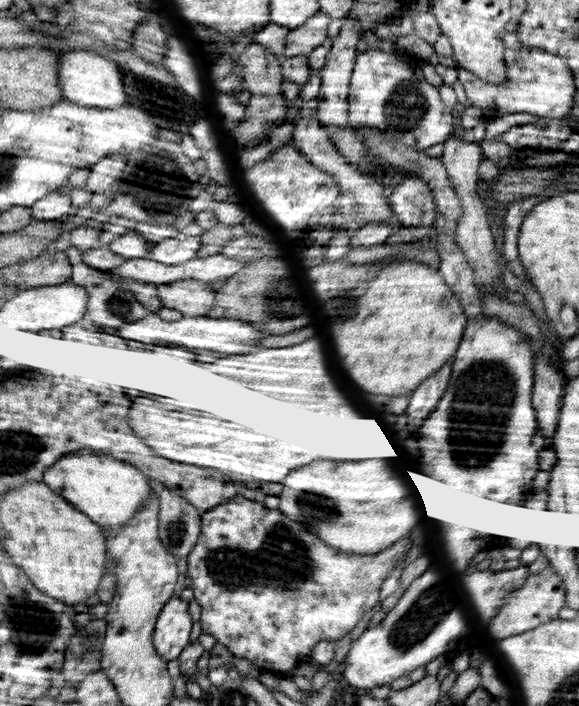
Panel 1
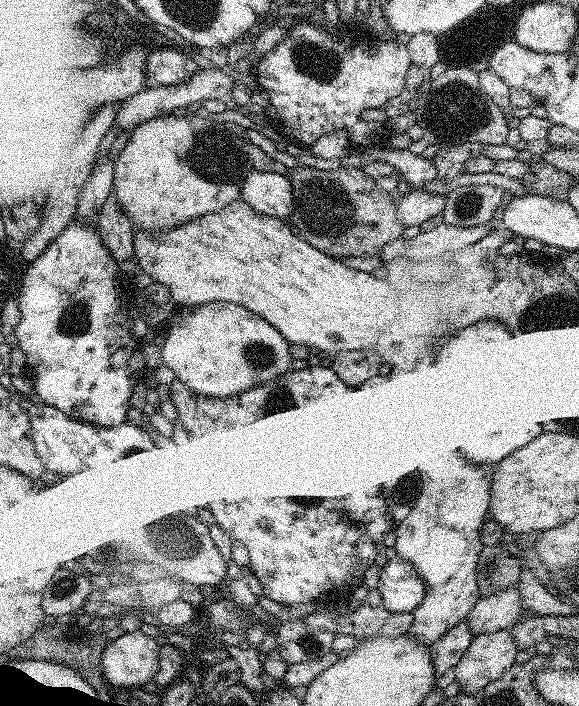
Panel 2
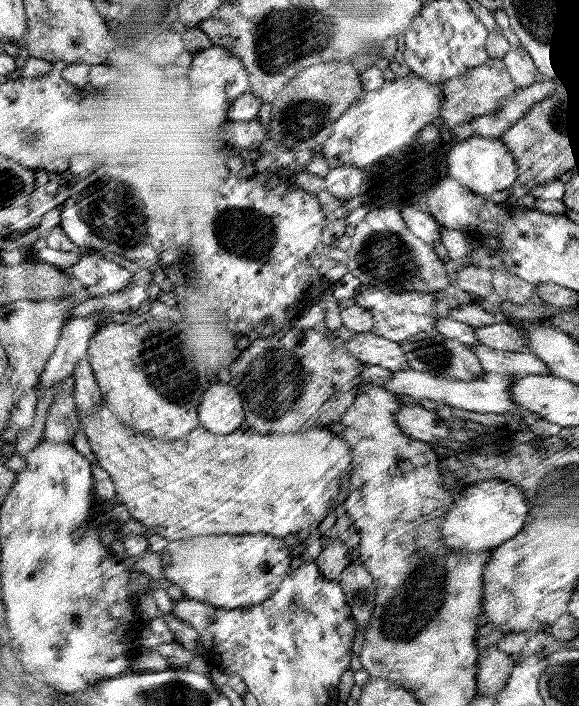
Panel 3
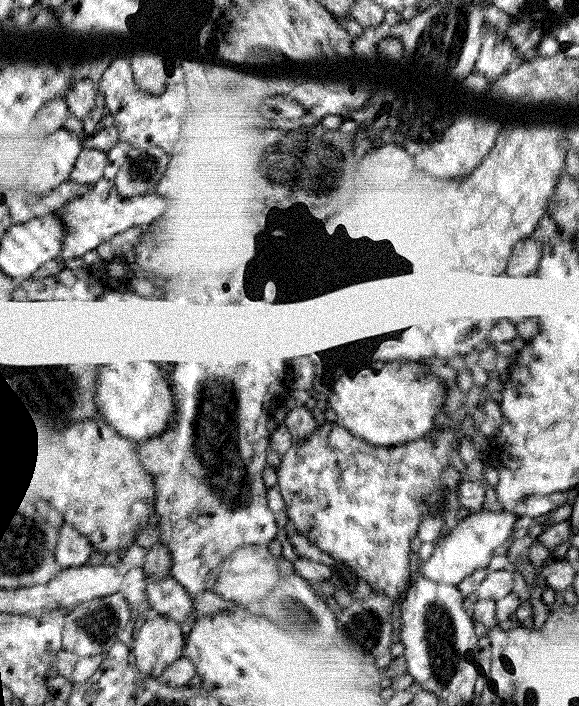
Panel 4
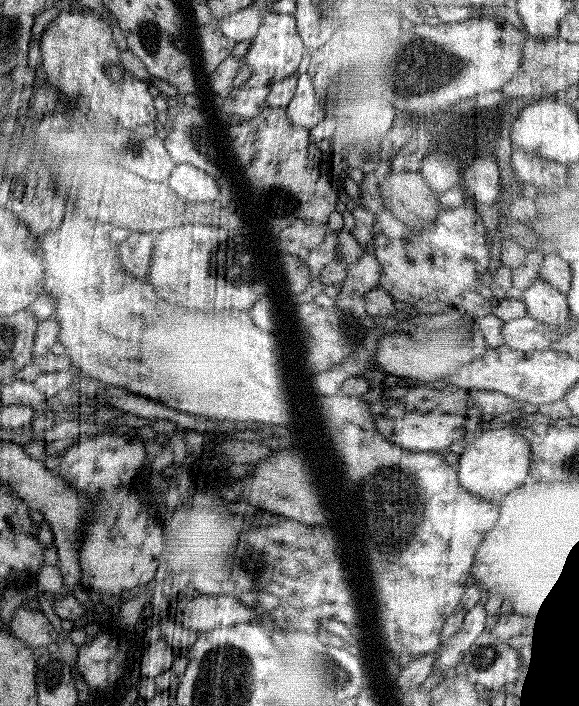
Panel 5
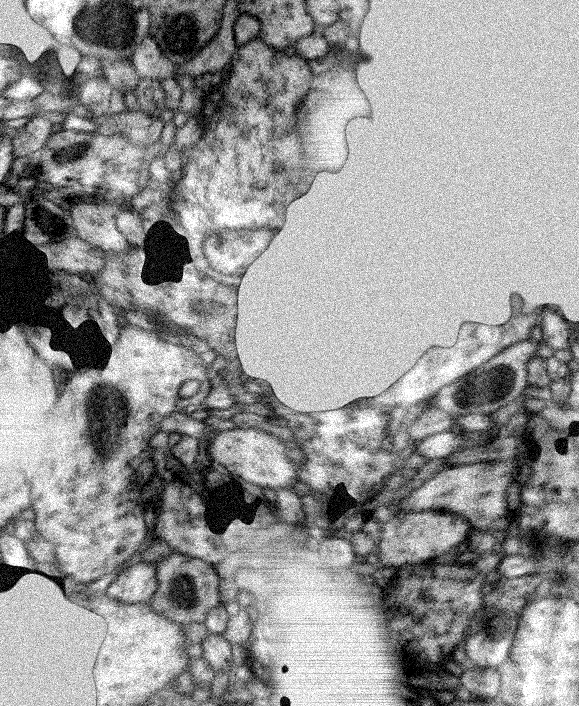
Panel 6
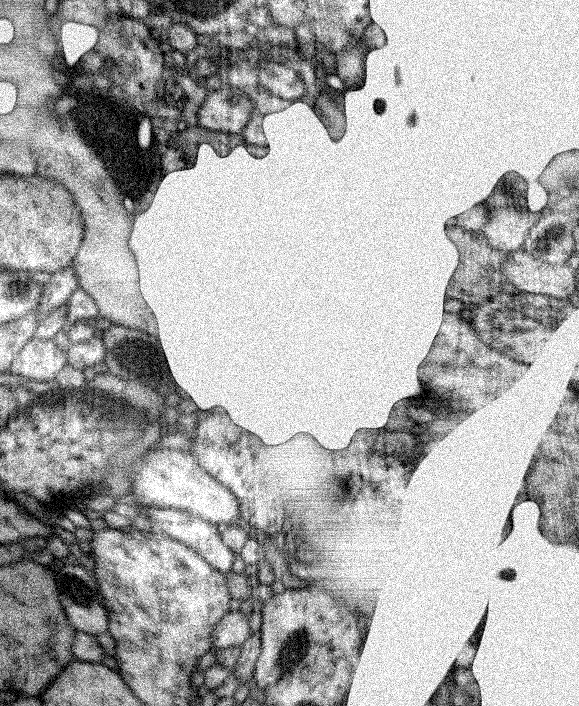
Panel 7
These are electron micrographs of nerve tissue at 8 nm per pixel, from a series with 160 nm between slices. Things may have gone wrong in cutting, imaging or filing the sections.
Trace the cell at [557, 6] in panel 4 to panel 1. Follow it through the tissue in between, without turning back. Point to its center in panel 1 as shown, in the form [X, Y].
[539, 85]

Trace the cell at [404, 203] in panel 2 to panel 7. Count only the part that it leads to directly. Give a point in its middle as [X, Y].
[530, 276]

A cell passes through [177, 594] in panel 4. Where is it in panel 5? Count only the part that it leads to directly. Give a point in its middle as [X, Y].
[473, 626]

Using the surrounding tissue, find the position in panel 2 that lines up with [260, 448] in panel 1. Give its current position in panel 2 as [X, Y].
[313, 319]

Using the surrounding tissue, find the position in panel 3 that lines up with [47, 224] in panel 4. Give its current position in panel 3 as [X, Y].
[568, 387]

